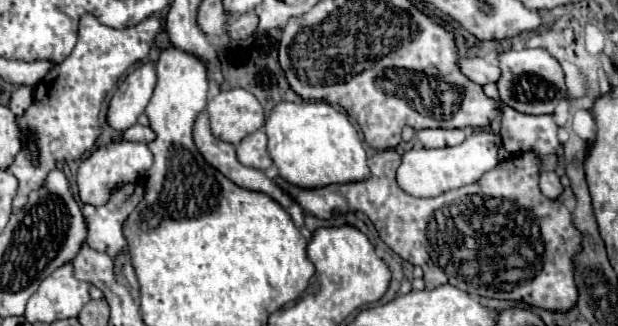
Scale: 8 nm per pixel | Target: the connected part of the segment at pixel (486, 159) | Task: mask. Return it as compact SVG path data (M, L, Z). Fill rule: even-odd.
M477 129L473 131L461 145L455 147L441 147L441 149L427 149L427 147L413 147L403 155L403 163L397 171L397 183L403 191L413 197L435 197L443 191L463 187L481 179L483 173L493 169L499 159L499 145L501 137L495 135L491 129Z

